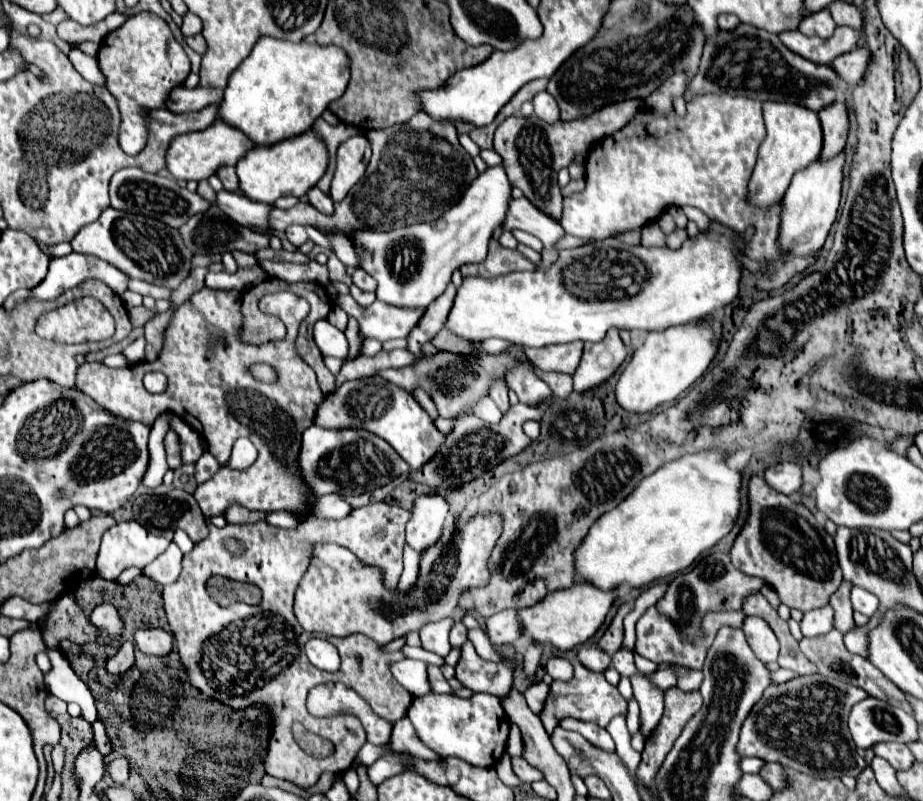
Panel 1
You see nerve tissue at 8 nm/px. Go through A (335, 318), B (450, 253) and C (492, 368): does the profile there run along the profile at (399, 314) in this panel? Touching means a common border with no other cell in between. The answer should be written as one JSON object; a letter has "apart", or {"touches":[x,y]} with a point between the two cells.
{"A":{"touches":[341,309]},"B":{"touches":[397,305]},"C":"apart"}

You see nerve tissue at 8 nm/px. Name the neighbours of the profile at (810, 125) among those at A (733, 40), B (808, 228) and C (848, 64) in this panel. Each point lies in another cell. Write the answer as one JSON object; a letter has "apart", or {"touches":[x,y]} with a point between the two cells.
{"A":{"touches":[791,102]},"B":{"touches":[795,173]},"C":"apart"}

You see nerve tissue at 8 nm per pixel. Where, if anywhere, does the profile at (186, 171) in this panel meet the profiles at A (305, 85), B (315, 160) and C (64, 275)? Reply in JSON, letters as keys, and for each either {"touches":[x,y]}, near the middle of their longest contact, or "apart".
{"A":{"touches":[237,128]},"B":{"touches":[244,156]},"C":"apart"}

